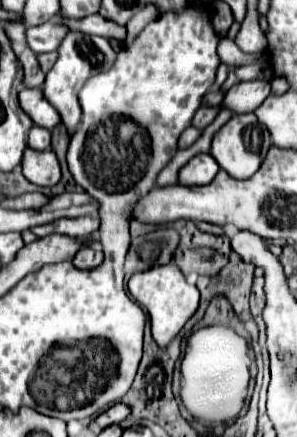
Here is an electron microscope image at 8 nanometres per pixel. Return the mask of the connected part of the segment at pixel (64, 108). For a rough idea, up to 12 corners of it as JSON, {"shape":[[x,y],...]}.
{"shape":[[69,32],[43,96],[71,134],[79,88],[117,58],[107,38]]}

